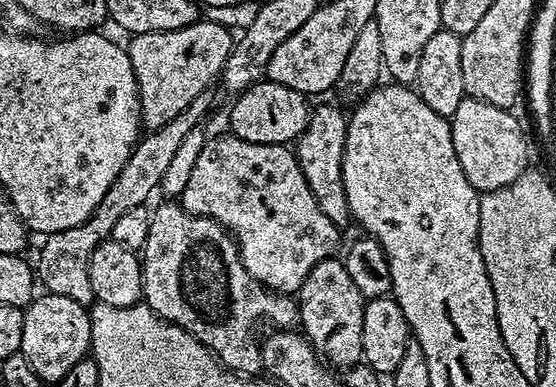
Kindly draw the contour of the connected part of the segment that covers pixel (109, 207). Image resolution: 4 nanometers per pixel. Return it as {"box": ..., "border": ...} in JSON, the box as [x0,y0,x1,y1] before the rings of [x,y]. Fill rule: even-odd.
{"box":[34,91,212,306],"border":[[[211,91],[198,94],[198,98],[194,98],[194,102],[190,102],[190,106],[186,106],[186,110],[182,110],[178,118],[166,122],[166,126],[153,128],[147,134],[141,135],[126,166],[122,166],[122,174],[114,178],[114,186],[110,186],[106,198],[98,202],[94,214],[90,214],[86,222],[78,226],[70,226],[70,230],[47,233],[43,237],[44,245],[40,248],[40,257],[34,260],[34,272],[45,293],[62,294],[62,298],[74,298],[74,302],[85,306],[93,303],[94,297],[90,286],[90,256],[102,241],[111,237],[118,218],[122,218],[126,210],[143,208],[149,203],[147,200],[151,198],[152,191],[155,193],[159,189],[162,174],[166,174],[166,169],[174,159],[178,146],[186,142],[186,134],[190,134],[190,130],[197,128],[201,123],[200,119],[211,110],[212,95]]]}

